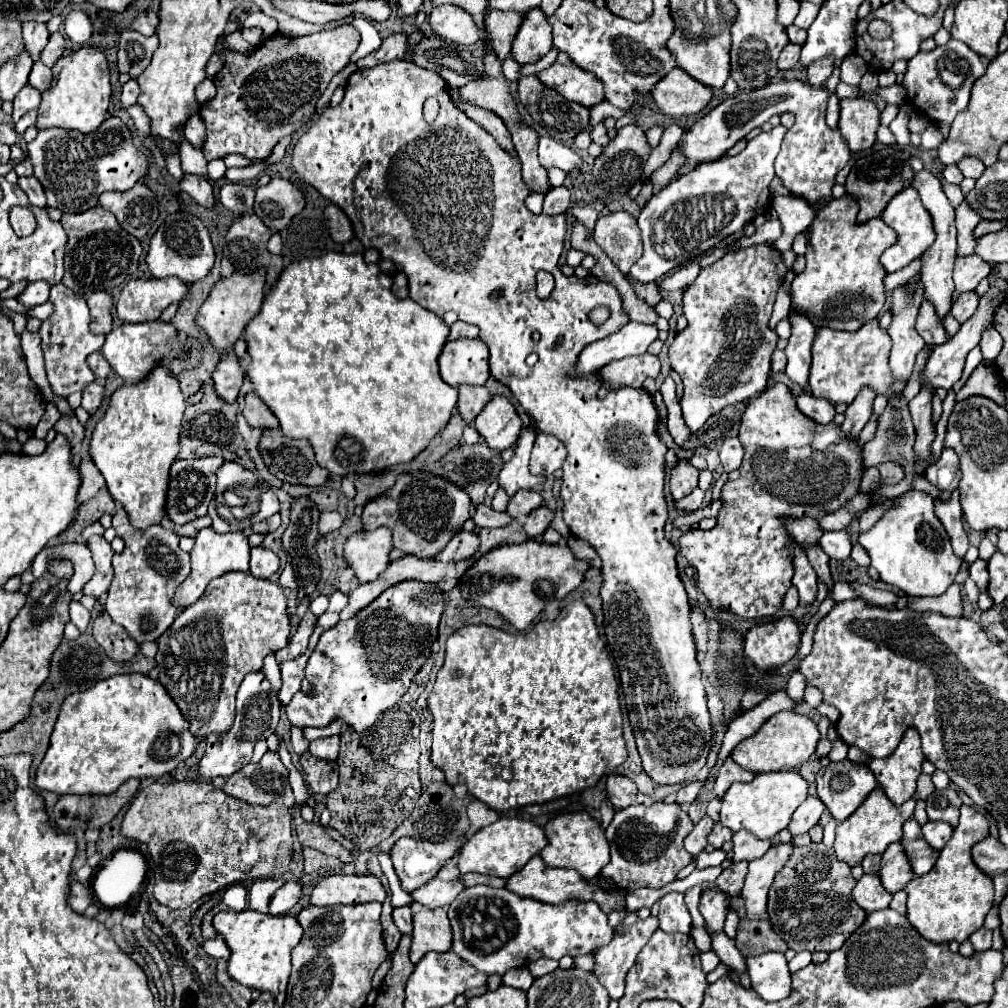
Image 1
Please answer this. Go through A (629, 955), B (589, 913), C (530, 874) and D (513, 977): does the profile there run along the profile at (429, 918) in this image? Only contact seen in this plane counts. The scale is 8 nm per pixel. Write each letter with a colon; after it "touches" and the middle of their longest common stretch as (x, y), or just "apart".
A: apart
B: touches (450, 927)
C: apart
D: apart

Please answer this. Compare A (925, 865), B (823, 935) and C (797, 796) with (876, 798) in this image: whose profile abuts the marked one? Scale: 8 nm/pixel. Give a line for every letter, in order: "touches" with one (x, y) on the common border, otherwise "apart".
A: touches (902, 828)
B: touches (839, 859)
C: apart

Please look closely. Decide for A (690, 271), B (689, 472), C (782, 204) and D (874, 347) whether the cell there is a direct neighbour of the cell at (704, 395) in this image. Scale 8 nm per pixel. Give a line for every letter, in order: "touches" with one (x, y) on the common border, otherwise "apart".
A: touches (694, 280)
B: apart
C: touches (776, 248)
D: apart

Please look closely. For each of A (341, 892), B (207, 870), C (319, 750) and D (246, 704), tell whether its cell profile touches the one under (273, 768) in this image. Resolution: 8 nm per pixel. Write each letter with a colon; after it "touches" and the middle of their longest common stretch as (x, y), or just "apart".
A: apart
B: touches (253, 803)
C: apart
D: touches (238, 770)

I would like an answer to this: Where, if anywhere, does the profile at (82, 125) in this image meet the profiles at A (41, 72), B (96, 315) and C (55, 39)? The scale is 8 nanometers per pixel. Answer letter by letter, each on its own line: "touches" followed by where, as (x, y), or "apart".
A: touches (51, 81)
B: apart
C: touches (56, 60)

